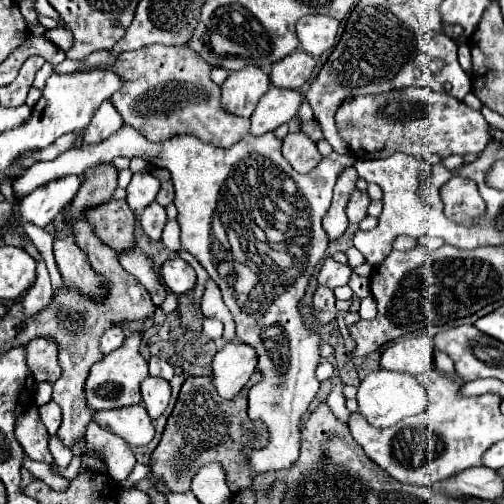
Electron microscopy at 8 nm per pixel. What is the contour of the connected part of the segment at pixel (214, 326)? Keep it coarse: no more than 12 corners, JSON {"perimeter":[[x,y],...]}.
{"perimeter":[[205,318],[203,334],[219,340],[223,324],[219,320]]}

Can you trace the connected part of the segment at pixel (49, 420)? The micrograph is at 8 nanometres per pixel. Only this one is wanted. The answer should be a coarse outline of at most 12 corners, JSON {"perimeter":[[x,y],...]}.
{"perimeter":[[51,400],[39,408],[47,432],[55,436],[61,408]]}

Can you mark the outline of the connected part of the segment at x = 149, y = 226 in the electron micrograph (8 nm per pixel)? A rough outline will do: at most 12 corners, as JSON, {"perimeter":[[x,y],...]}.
{"perimeter":[[153,202],[141,212],[141,226],[153,240],[161,238],[167,214]]}

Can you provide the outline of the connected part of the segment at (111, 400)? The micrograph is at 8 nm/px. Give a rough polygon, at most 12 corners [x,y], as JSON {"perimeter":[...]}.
{"perimeter":[[141,338],[93,364],[83,390],[91,410],[141,402]]}

